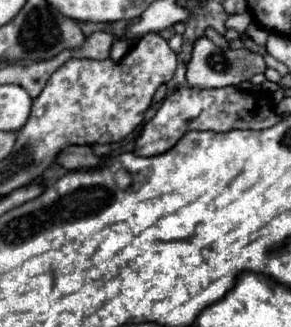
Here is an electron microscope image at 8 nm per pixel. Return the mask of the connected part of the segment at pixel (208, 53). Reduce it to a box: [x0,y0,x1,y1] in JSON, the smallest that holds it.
[186,37,266,89]

